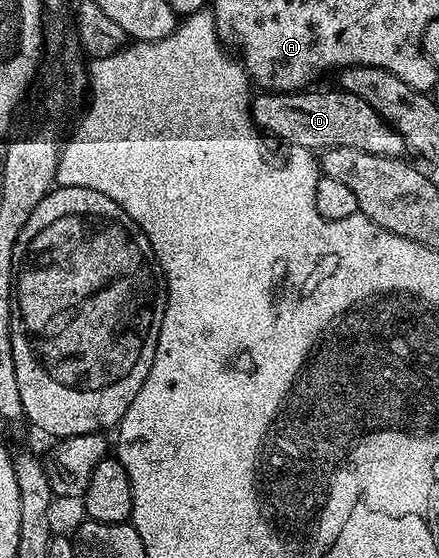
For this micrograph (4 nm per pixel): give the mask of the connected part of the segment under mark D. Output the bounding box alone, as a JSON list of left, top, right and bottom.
[249,89,407,159]

